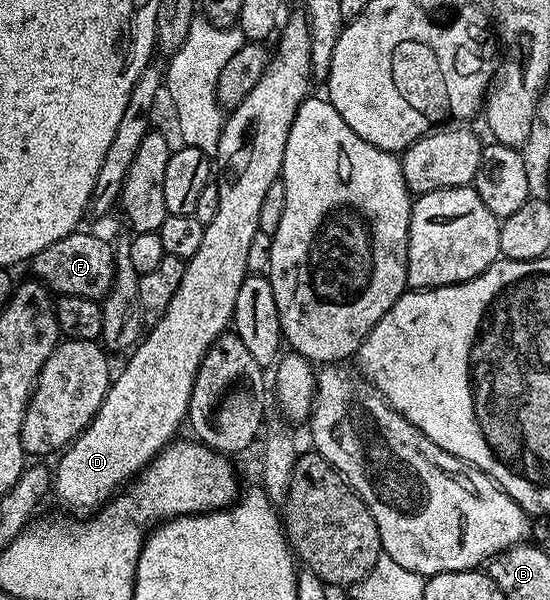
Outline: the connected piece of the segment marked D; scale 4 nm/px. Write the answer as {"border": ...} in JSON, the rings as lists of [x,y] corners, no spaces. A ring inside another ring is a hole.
{"border":[[[304,16],[293,17],[288,21],[289,18],[280,26],[276,38],[277,53],[275,49],[269,66],[265,68],[263,79],[259,79],[255,91],[251,91],[243,103],[235,106],[224,122],[215,156],[216,164],[217,161],[221,164],[221,174],[216,174],[215,177],[219,187],[219,211],[215,211],[215,219],[211,219],[211,223],[204,225],[203,243],[199,243],[199,251],[195,251],[195,255],[186,260],[183,283],[179,283],[175,299],[167,303],[167,311],[152,322],[151,328],[142,336],[136,348],[128,354],[129,362],[126,363],[125,370],[118,377],[116,374],[112,378],[107,395],[93,420],[56,458],[57,469],[55,465],[51,489],[54,494],[57,492],[58,499],[67,508],[75,512],[72,514],[89,515],[100,509],[178,436],[177,428],[183,425],[189,415],[191,393],[195,387],[195,377],[203,363],[203,355],[207,355],[217,336],[230,328],[235,299],[239,299],[239,287],[243,287],[249,273],[247,251],[251,248],[251,239],[255,239],[259,231],[259,210],[263,207],[267,187],[271,187],[271,183],[278,181],[281,176],[283,151],[287,151],[287,135],[291,131],[291,123],[295,123],[299,107],[311,93],[311,26]]]}

